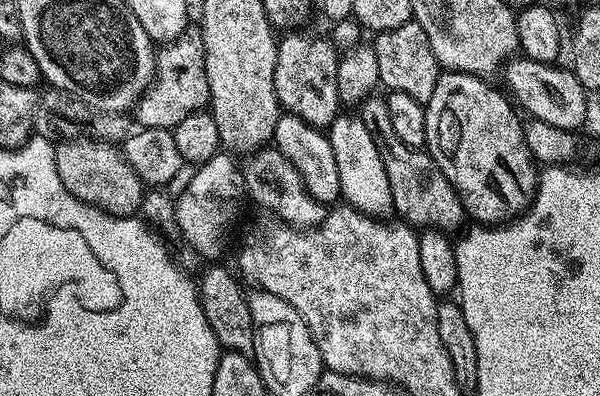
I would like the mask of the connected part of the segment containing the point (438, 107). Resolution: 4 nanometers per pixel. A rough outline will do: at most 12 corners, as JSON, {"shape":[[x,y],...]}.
{"shape":[[440,72],[425,135],[464,214],[531,208],[537,162],[516,106]]}

